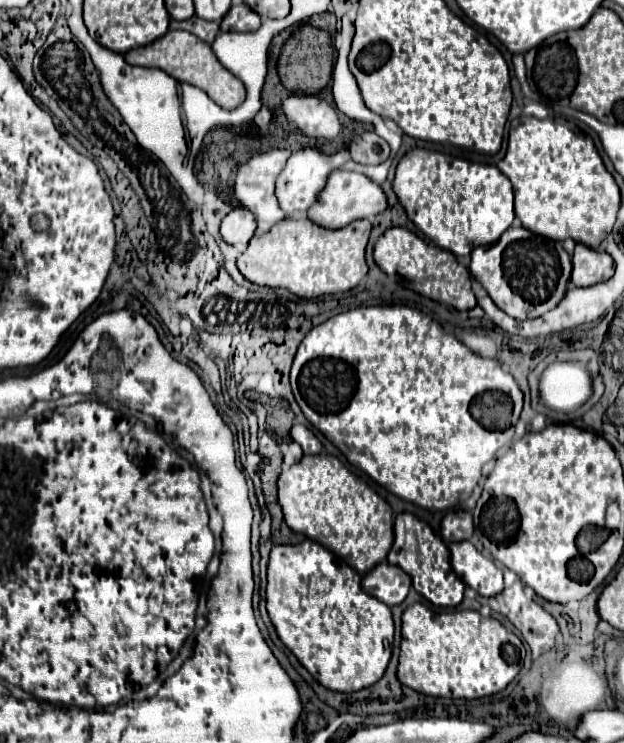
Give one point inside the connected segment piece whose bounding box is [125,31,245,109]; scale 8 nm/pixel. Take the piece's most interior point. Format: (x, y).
(181, 54)

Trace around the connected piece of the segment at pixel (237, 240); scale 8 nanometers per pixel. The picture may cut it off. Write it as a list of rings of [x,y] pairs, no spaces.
[[[235,207],[221,221],[221,235],[233,247],[245,247],[255,233],[255,217],[245,207]]]

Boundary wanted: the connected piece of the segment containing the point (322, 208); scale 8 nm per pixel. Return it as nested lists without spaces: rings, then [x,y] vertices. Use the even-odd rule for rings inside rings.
[[[333,171],[327,177],[327,185],[319,191],[315,205],[311,205],[311,209],[307,209],[307,217],[319,227],[341,229],[341,227],[349,225],[351,221],[357,221],[363,217],[373,219],[377,213],[381,213],[385,209],[385,205],[387,205],[387,201],[385,201],[383,191],[379,189],[377,183],[373,183],[365,175],[351,173],[351,171]]]

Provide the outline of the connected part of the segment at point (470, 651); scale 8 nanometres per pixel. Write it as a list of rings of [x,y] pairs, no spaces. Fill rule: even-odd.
[[[413,603],[403,613],[401,657],[397,677],[403,685],[431,697],[479,699],[503,691],[521,671],[525,659],[523,641],[505,629],[497,619],[483,617],[477,611],[433,611],[421,603]]]

